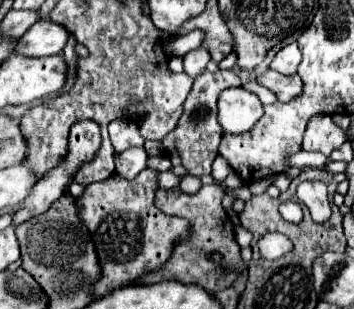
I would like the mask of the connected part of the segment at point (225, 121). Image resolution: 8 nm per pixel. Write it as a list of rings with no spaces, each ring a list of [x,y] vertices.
[[[226,88],[218,96],[218,122],[224,132],[248,132],[262,116],[262,102],[244,88]]]

